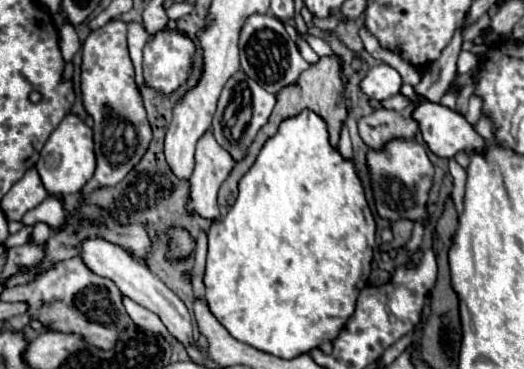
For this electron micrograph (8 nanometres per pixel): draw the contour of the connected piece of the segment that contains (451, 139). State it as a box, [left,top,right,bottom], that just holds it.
[400,85,486,159]

